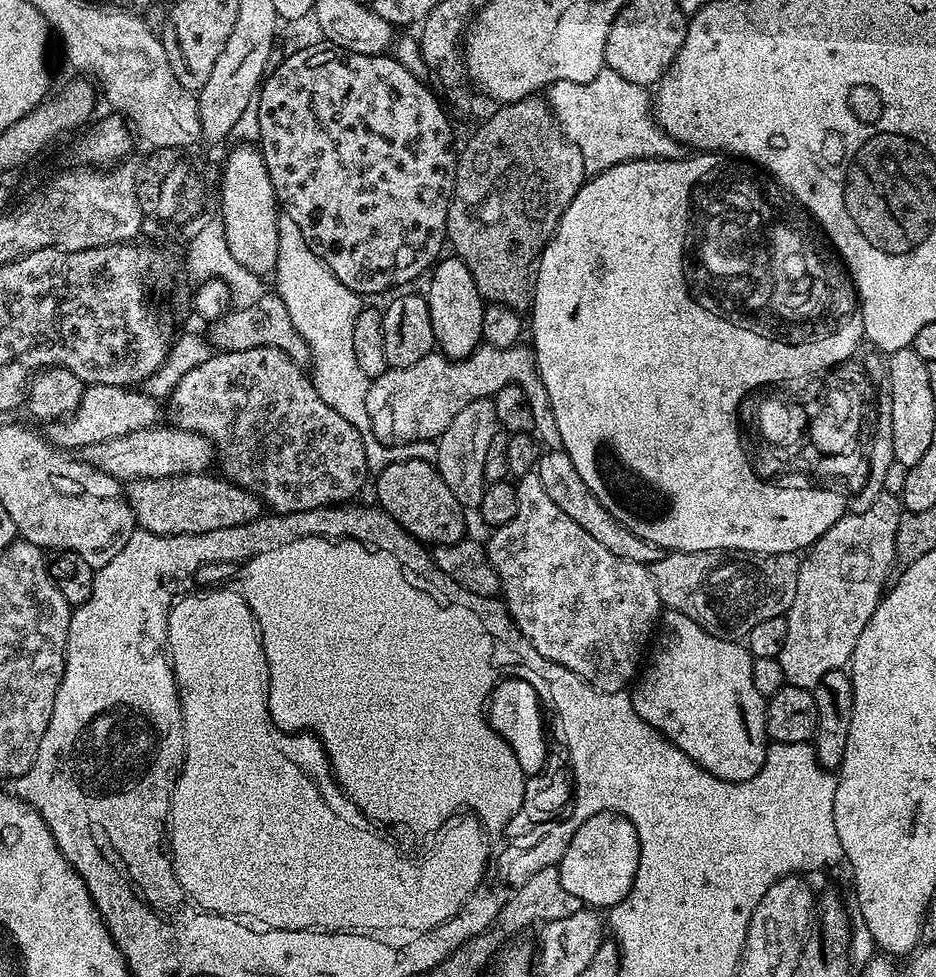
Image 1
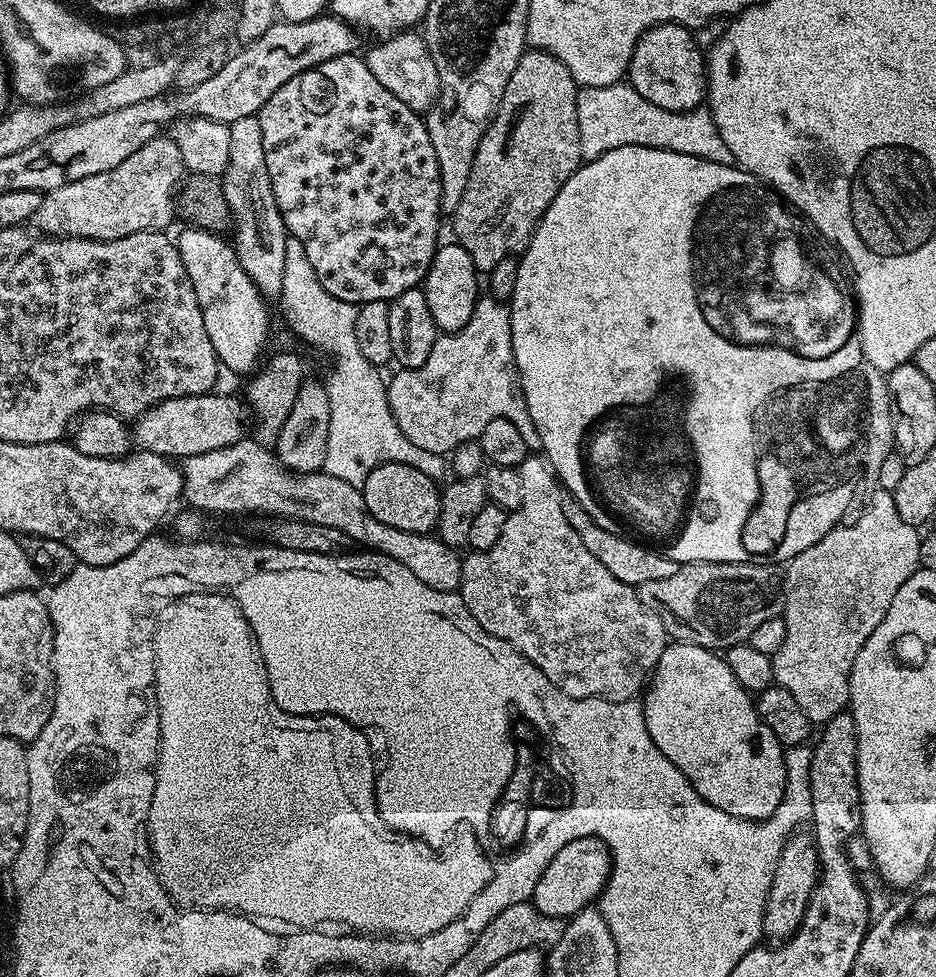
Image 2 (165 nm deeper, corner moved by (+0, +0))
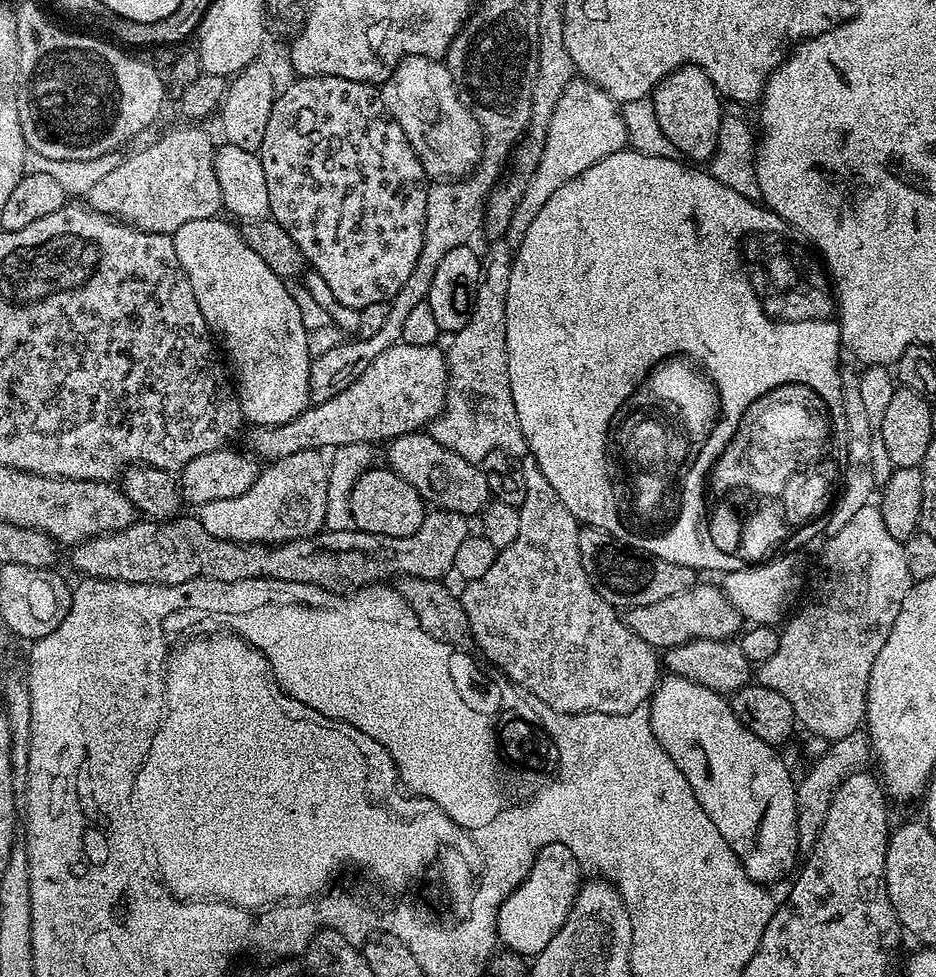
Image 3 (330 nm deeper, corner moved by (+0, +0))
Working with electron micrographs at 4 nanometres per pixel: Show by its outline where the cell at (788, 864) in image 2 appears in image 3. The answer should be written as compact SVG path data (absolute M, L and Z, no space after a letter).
M858 731L841 740L831 741L828 749L811 761L812 769L804 777L799 777L796 785L796 825L801 853L811 852L814 842L818 842L818 834L826 822L826 810L830 810L830 802L840 783L850 773L861 771L867 760L870 760L868 737L863 731Z

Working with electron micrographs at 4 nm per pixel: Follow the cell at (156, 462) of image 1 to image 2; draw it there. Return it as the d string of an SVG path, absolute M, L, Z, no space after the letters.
M245 438L218 450L206 450L204 454L183 457L183 499L189 500L193 509L204 514L252 512L271 517L289 516L302 522L314 522L318 526L330 526L334 530L342 530L349 541L357 540L373 548L373 553L402 562L402 566L406 566L414 578L422 578L430 590L454 592L459 589L464 561L457 549L451 548L435 535L394 530L394 526L378 522L378 518L366 510L366 498L361 489L323 470L291 472L280 463L279 456L269 449L268 453L259 444L261 441L256 440Z

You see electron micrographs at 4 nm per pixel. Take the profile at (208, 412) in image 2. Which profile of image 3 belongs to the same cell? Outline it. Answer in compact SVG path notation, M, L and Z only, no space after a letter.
M401 342L382 350L382 354L378 354L378 358L374 358L374 362L370 362L370 366L362 372L361 376L341 393L328 401L313 403L296 420L272 427L253 427L248 440L252 443L251 451L264 462L281 460L290 454L298 454L298 450L307 448L335 450L356 443L376 446L379 440L391 442L398 436L405 436L407 432L419 432L427 429L432 421L443 412L447 397L448 358L445 349L436 344L410 346Z

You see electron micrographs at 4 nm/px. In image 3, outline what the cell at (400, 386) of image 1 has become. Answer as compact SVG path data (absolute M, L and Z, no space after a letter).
M496 242L488 253L482 256L480 285L474 302L474 314L460 332L455 333L452 345L447 345L448 358L448 397L444 410L432 421L430 434L446 450L462 458L479 462L491 452L505 452L517 458L529 455L526 434L522 434L522 425L518 422L518 410L514 410L514 394L510 394L510 366L506 350L506 298L508 297L508 279L512 269L514 250L505 242Z

